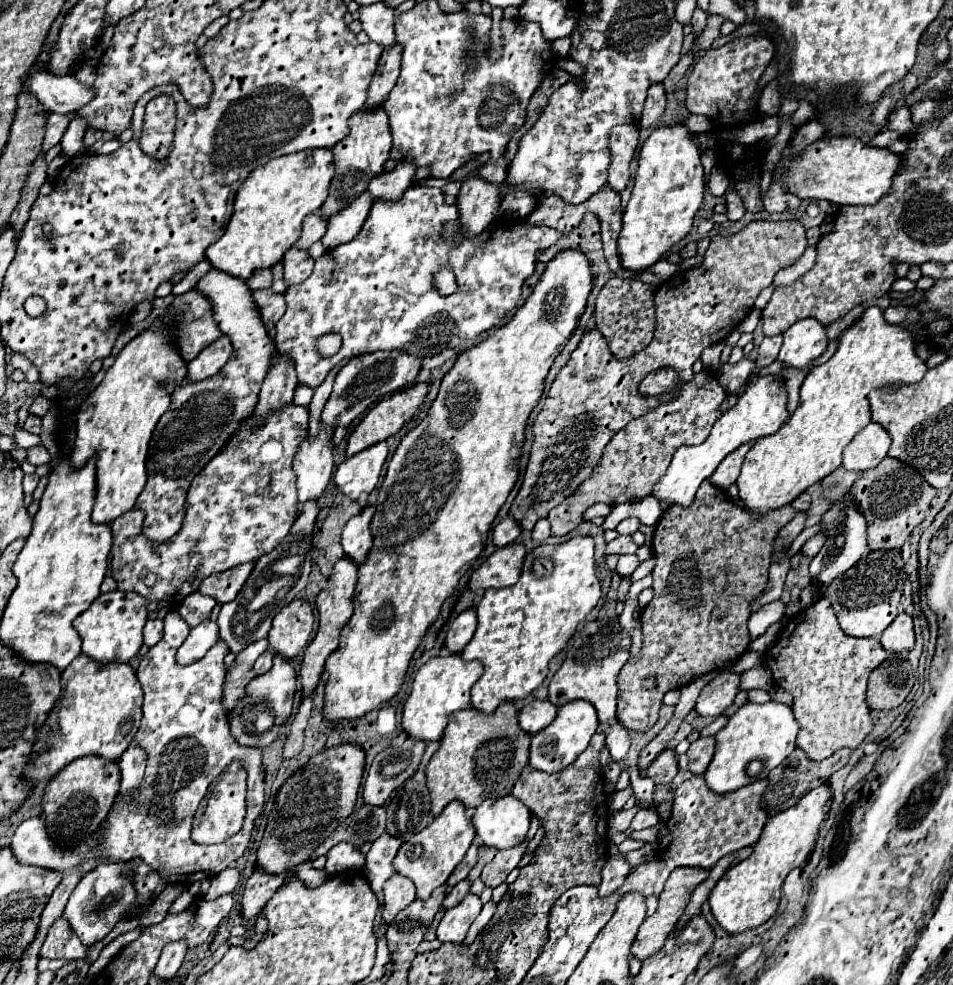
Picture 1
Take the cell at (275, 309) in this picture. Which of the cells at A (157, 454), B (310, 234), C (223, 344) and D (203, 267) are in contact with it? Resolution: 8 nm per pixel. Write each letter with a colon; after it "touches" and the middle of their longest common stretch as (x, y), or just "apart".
A: touches (259, 311)
B: apart
C: apart
D: apart

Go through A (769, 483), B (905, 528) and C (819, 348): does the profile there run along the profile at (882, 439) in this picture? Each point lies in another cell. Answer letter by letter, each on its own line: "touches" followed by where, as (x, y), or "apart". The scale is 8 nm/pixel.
A: touches (851, 440)
B: touches (875, 466)
C: apart

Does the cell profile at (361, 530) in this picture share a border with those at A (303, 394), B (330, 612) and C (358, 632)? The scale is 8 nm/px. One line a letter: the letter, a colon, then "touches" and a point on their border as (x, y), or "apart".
A: apart
B: touches (351, 560)
C: touches (372, 536)

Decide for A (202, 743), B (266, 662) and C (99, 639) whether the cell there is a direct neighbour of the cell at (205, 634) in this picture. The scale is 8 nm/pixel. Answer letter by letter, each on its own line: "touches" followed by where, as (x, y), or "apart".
A: touches (197, 660)
B: apart
C: apart

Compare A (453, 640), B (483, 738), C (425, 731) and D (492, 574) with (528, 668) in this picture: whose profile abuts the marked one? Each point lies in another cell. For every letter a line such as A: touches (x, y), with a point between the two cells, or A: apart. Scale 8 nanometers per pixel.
A: touches (474, 631)
B: touches (494, 709)
C: touches (478, 679)
D: touches (518, 577)

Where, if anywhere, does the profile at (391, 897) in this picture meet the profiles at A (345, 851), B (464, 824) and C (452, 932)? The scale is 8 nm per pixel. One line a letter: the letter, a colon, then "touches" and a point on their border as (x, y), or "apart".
A: apart
B: touches (410, 880)
C: apart

